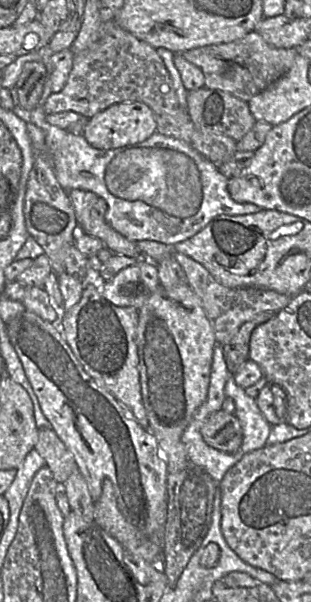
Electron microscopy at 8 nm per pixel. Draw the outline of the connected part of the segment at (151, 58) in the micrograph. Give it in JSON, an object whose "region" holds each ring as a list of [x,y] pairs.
{"region":[[[111,20],[100,29],[98,40],[74,54],[65,86],[47,97],[42,109],[46,115],[72,111],[90,119],[111,105],[122,102],[146,104],[153,111],[156,133],[188,143],[215,164],[228,161],[238,152],[234,139],[204,132],[195,126],[187,110],[181,108],[170,74],[156,49]]]}

